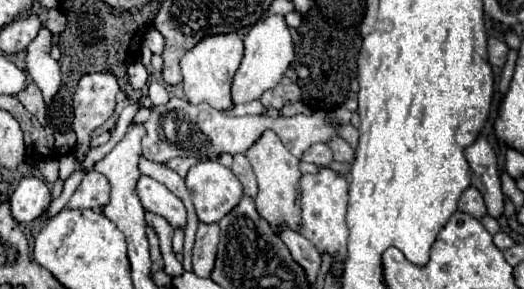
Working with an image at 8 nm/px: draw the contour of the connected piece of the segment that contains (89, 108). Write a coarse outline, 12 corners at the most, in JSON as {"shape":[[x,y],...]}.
{"shape":[[108,71],[84,75],[74,91],[74,155],[110,119],[120,91]]}

